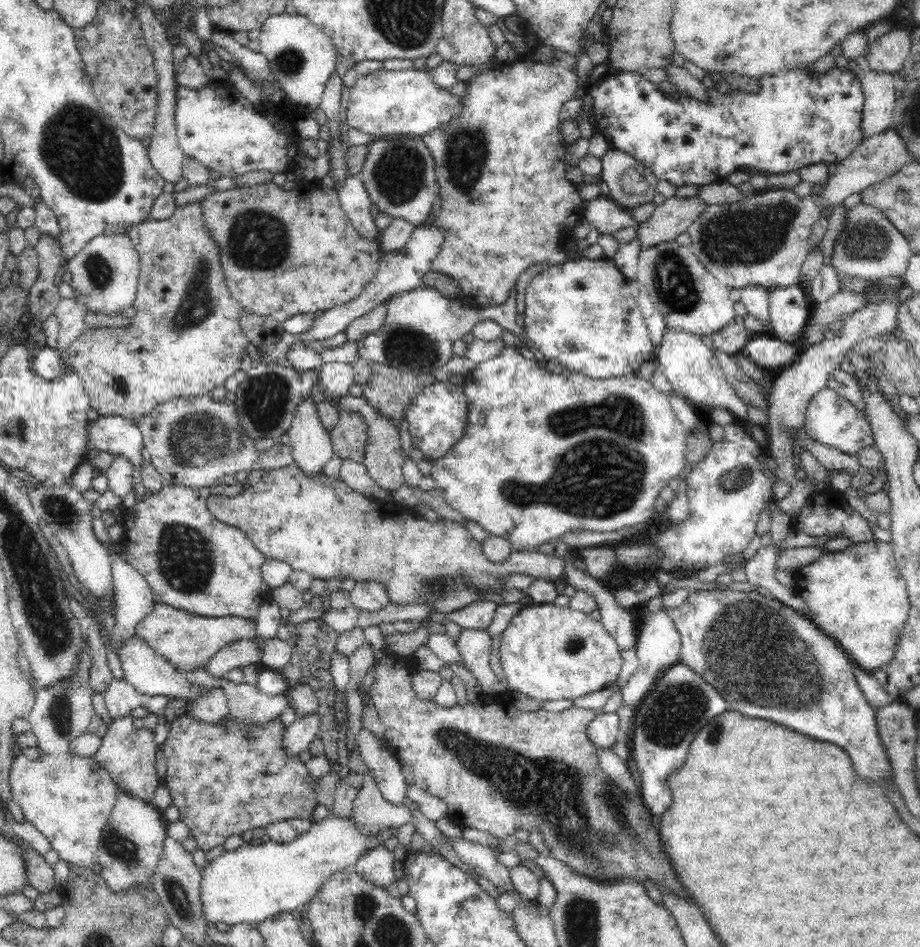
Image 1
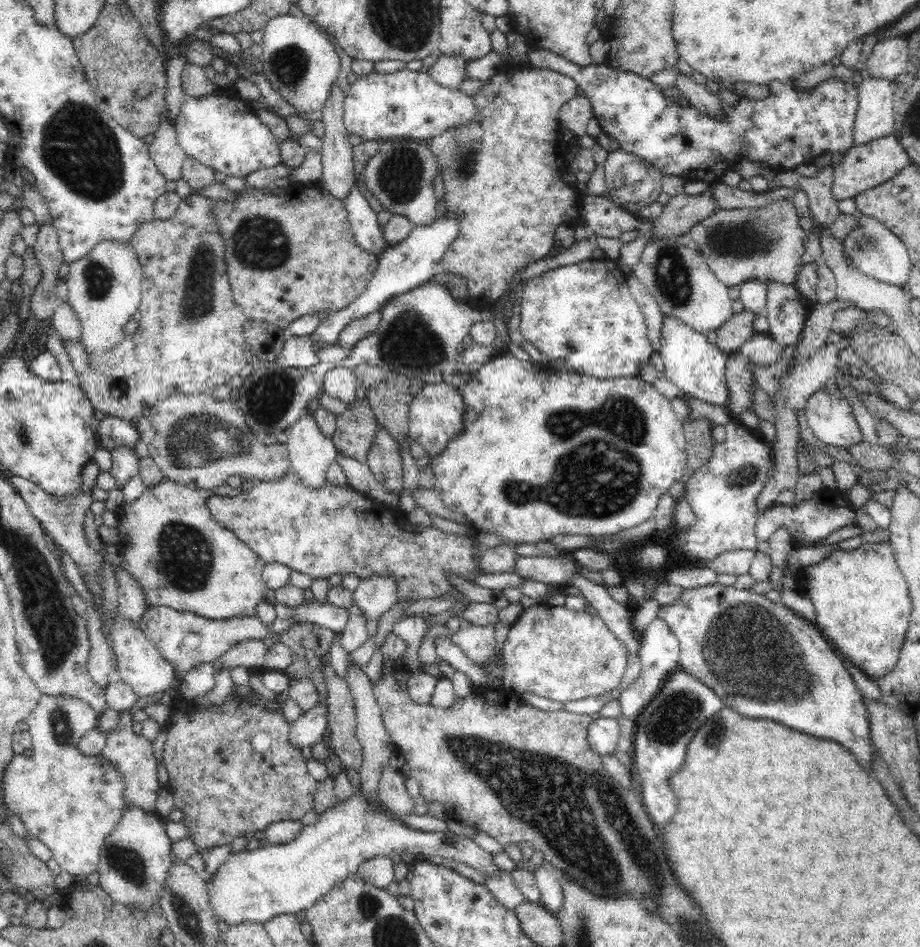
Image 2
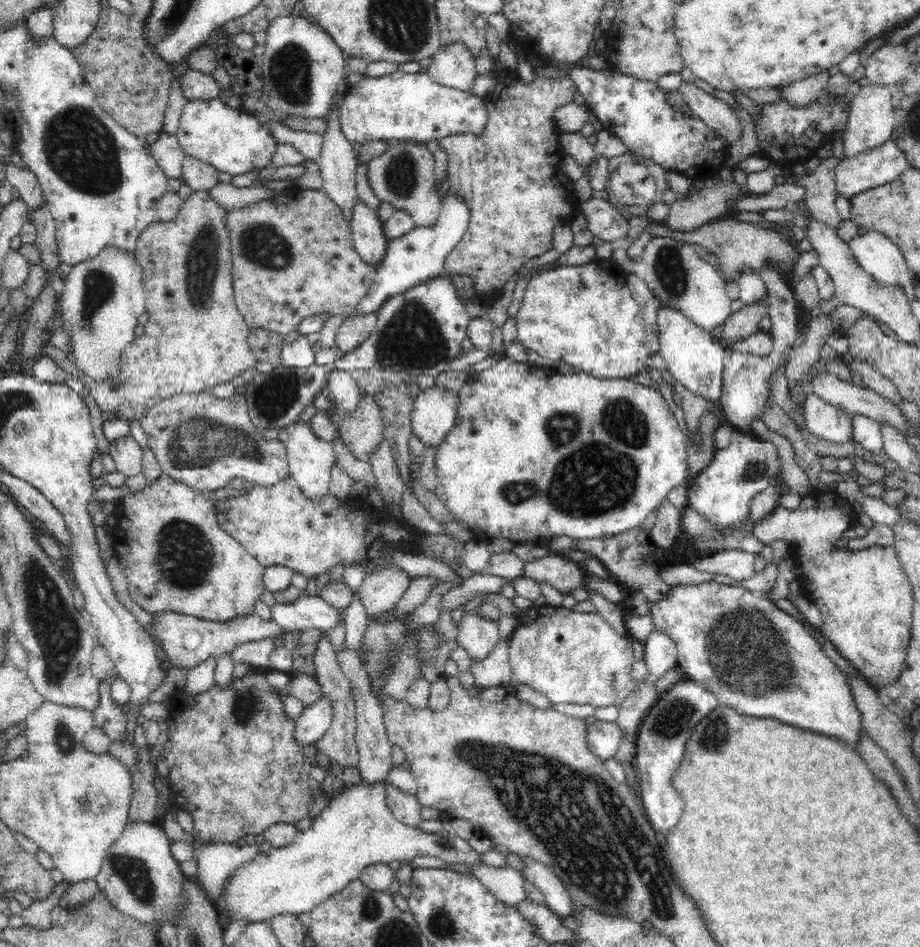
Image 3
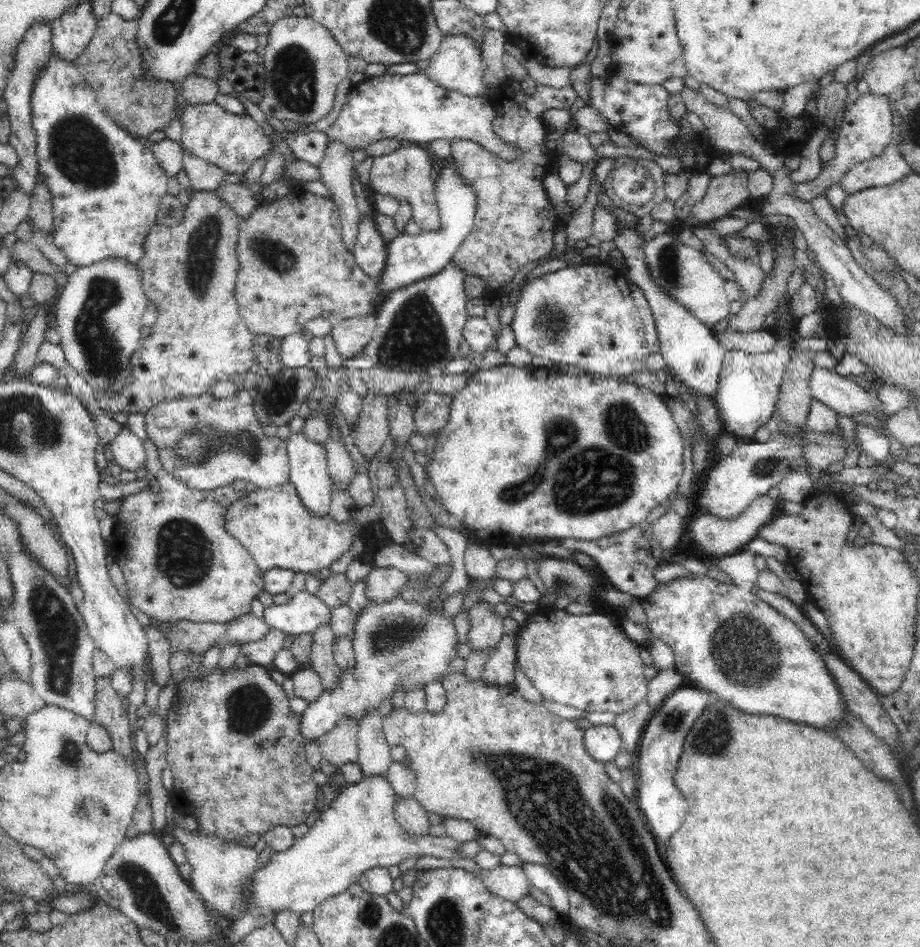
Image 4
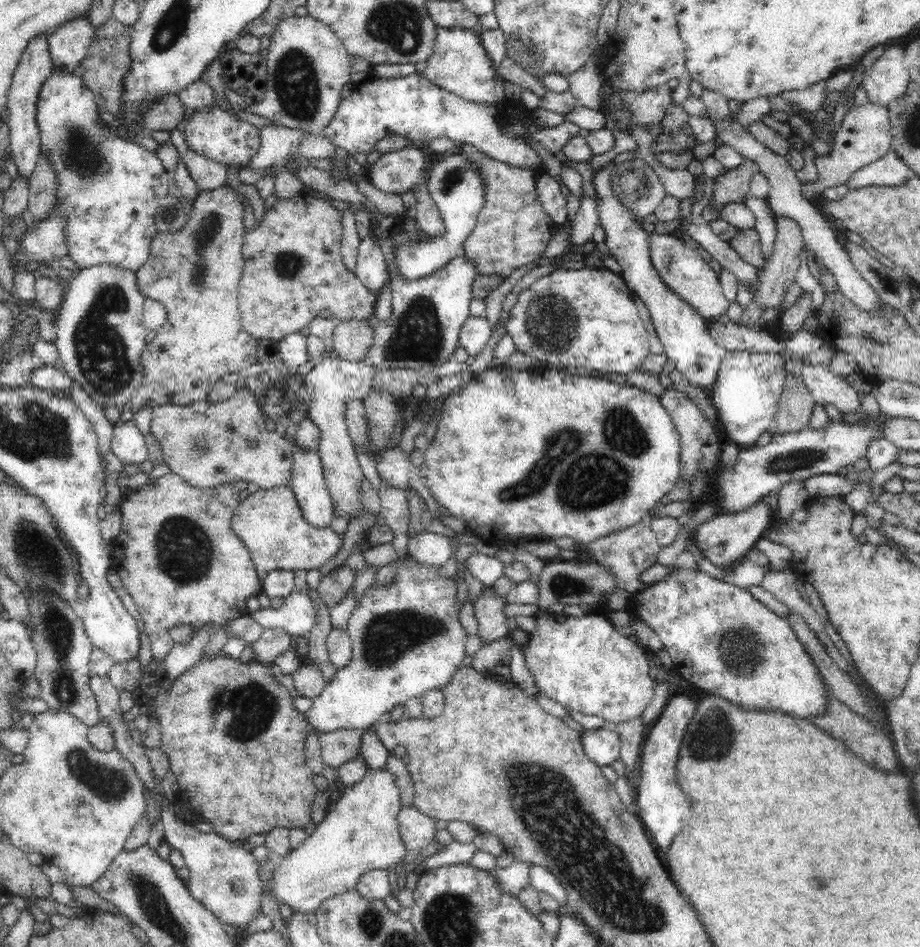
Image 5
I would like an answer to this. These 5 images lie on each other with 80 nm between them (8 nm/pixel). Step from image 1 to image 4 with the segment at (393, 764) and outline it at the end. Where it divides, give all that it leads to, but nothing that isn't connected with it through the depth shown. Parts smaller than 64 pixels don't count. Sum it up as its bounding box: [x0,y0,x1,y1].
[395,798,432,838]

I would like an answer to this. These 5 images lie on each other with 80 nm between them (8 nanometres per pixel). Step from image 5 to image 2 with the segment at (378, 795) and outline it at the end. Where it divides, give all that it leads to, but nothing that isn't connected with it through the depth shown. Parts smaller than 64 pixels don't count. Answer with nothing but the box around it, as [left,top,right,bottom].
[207,789,497,926]

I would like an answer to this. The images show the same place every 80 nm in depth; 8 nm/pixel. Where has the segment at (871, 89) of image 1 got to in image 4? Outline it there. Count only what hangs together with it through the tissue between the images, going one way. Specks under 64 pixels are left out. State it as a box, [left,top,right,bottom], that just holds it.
[795,91,893,203]

